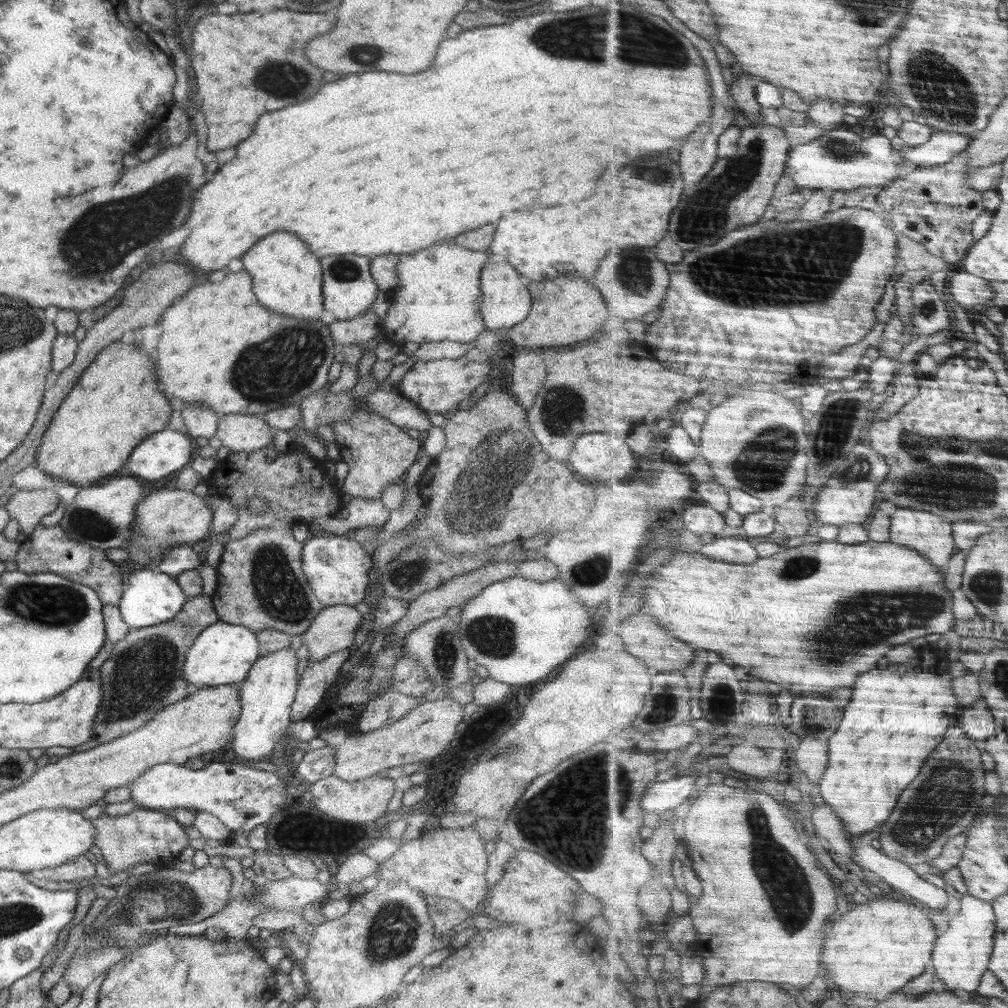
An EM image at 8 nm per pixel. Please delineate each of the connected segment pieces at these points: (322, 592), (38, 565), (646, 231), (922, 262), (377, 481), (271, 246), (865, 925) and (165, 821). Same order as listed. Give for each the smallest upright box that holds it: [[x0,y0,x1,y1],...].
[[301,535,372,607],[15,524,125,606],[488,154,686,282],[895,235,955,278],[331,409,423,499],[242,232,327,321],[824,895,940,1002],[91,808,190,875]]

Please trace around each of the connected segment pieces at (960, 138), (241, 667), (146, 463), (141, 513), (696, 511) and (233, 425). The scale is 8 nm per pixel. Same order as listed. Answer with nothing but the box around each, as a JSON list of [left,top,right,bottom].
[[901,131,976,166],[181,620,262,688],[124,430,192,480],[123,490,214,566],[680,505,726,535],[216,414,273,453]]

